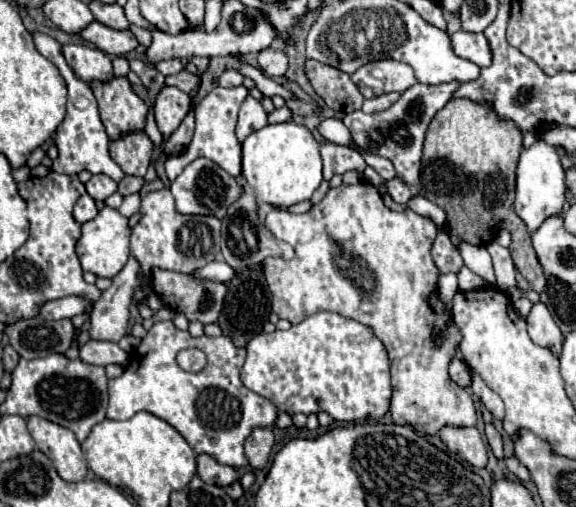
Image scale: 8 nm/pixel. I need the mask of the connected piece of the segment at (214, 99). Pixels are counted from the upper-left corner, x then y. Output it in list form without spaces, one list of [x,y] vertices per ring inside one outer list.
[[[244,85],[240,87],[232,87],[232,89],[224,89],[224,87],[216,87],[214,91],[210,91],[204,99],[200,99],[194,105],[194,119],[196,119],[196,129],[194,129],[194,137],[190,141],[190,145],[178,155],[178,157],[166,157],[164,161],[164,169],[166,169],[166,177],[170,181],[174,181],[182,169],[186,167],[186,163],[194,161],[196,157],[208,157],[214,163],[218,163],[222,169],[226,169],[230,175],[238,177],[240,171],[240,161],[242,161],[242,145],[236,137],[236,121],[238,121],[238,109],[242,105],[242,99],[248,95],[248,89]]]

